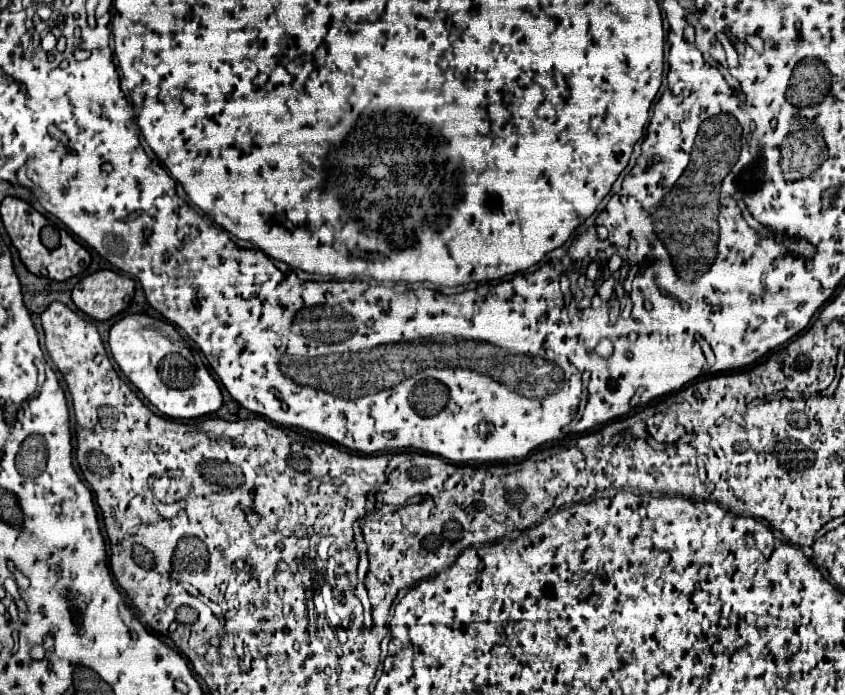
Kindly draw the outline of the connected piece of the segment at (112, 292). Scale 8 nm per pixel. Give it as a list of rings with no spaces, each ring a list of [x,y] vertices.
[[[98,270],[82,278],[72,290],[72,302],[92,320],[108,320],[122,312],[134,296],[134,280],[112,272]]]

